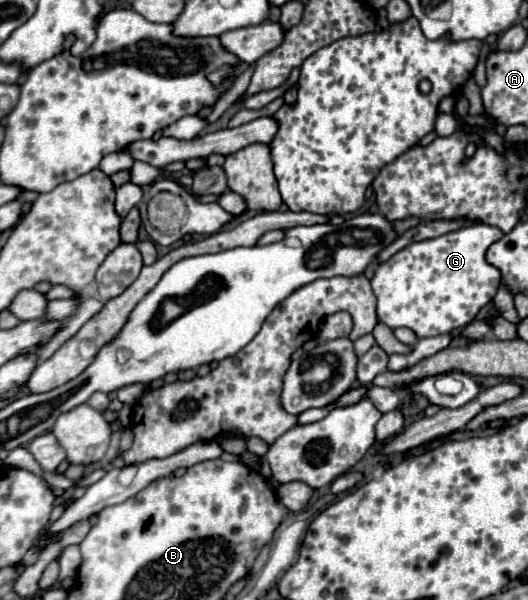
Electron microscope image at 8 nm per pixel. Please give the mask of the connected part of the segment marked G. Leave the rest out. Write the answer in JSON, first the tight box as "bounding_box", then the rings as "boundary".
{"bounding_box":[371,223,503,339],"boundary":[[[485,223],[461,227],[459,231],[411,243],[385,263],[379,263],[371,285],[377,295],[379,321],[391,329],[407,327],[419,339],[451,333],[475,319],[493,301],[501,273],[487,261],[487,249],[503,237],[501,229]]]}

